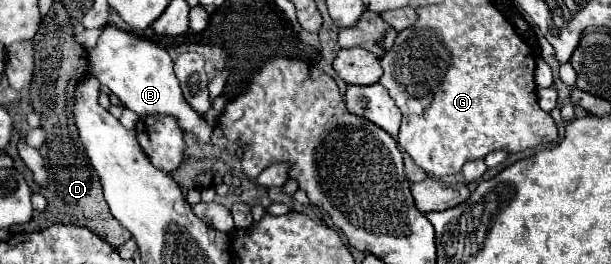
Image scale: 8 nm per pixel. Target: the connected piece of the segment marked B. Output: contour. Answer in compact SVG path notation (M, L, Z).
M105 26L99 42L89 50L89 60L95 68L95 76L101 84L105 84L125 108L133 110L139 118L155 116L165 118L171 116L177 120L185 134L193 134L199 146L207 146L213 140L211 124L199 116L183 98L179 80L173 72L173 60L165 48L143 40L127 30L119 30L115 26Z

